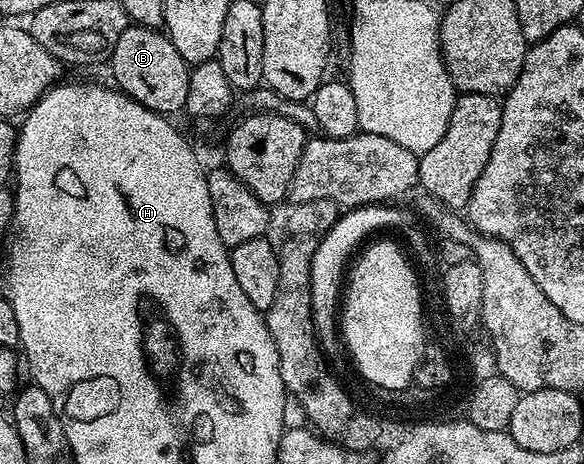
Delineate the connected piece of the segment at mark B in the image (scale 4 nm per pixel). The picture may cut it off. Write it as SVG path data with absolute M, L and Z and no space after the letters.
M127 25L124 33L120 33L120 41L116 41L116 49L112 49L109 67L114 74L113 82L117 90L123 91L149 111L169 116L170 111L181 112L185 108L191 64L186 63L180 53L176 53L176 45L172 45L170 36L161 30Z

